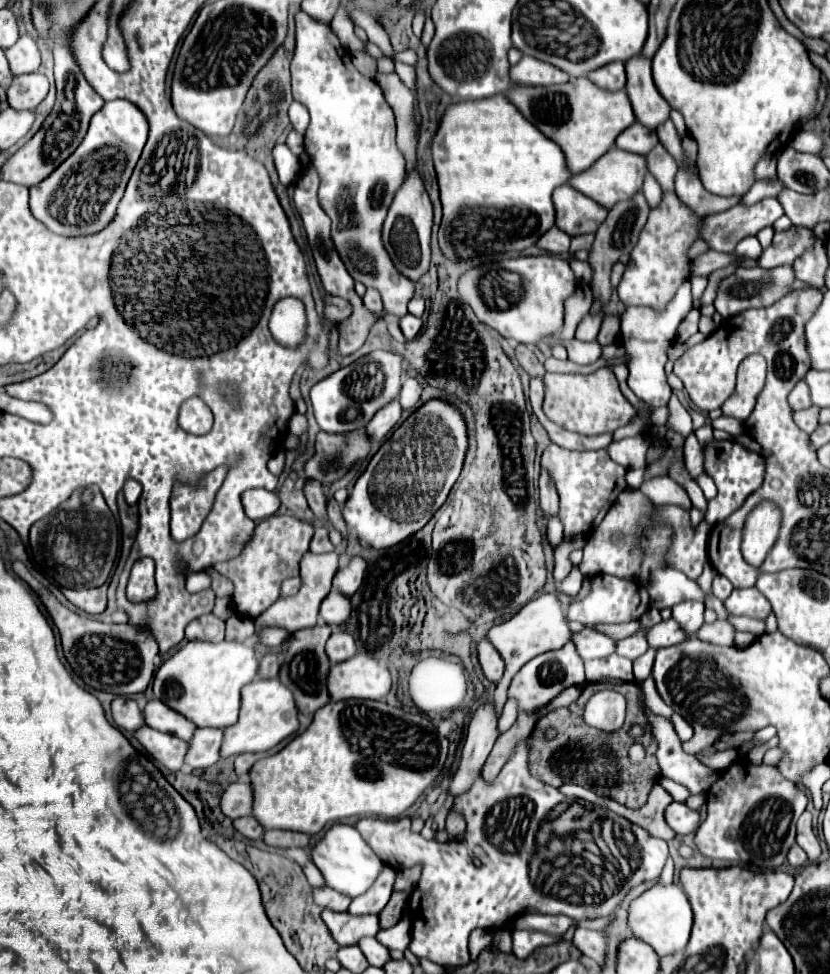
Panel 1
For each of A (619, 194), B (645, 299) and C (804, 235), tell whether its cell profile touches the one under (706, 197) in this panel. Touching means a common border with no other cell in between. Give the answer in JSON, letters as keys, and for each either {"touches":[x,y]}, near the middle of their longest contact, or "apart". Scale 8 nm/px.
{"A":"apart","B":{"touches":[687,208]},"C":"apart"}

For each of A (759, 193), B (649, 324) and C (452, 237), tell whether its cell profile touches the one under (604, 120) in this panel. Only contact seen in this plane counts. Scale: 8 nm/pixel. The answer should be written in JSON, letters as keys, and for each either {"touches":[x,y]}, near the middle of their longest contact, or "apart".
{"A":"apart","B":"apart","C":{"touches":[541,131]}}

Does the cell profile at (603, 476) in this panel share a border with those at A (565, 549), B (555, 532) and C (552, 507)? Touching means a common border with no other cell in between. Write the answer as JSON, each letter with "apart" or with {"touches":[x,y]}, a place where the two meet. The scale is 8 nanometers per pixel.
{"A":{"touches":[577,534]},"B":{"touches":[562,524]},"C":{"touches":[554,485]}}

